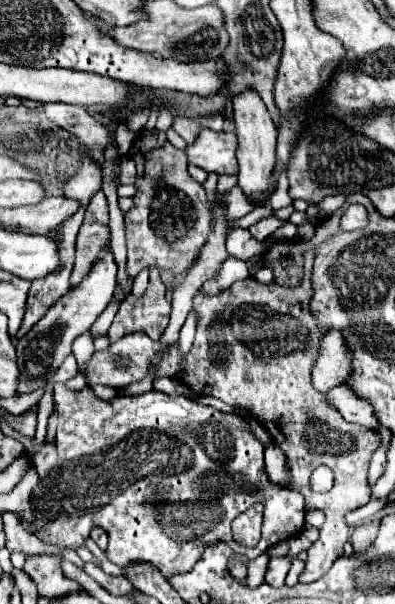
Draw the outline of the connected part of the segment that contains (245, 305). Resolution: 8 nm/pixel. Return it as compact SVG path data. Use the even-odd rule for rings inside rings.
M305 252L303 268L305 268L305 276L293 288L291 286L277 286L277 284L261 284L255 278L247 278L245 282L235 282L231 288L227 288L215 296L209 296L203 290L199 290L193 298L193 308L197 312L197 334L195 334L195 342L189 350L189 356L181 362L177 344L167 346L163 360L159 364L159 370L157 370L157 376L175 376L177 378L181 374L183 366L189 362L189 366L197 366L195 378L199 384L205 386L203 394L215 396L215 398L223 400L225 404L251 410L259 418L259 422L269 430L275 444L279 444L287 456L287 464L293 474L291 488L305 496L307 508L319 508L327 516L327 520L321 528L319 540L313 542L311 548L307 550L307 554L309 554L307 568L299 578L299 582L313 582L321 576L321 572L325 572L333 564L335 558L339 558L343 554L343 544L349 538L349 526L343 522L343 514L367 504L369 460L371 460L371 454L379 448L379 434L375 430L367 430L359 424L351 424L351 422L343 420L343 416L325 402L325 394L315 392L315 388L311 386L311 364L317 356L319 338L323 336L319 332L319 328L315 326L315 322L311 320L309 308L307 308L307 300L311 296L309 278L311 278L311 268L313 268L313 252ZM271 300L281 300L281 304L305 304L305 312L303 312L303 316L293 316L283 310L277 314L273 306L269 308ZM321 464L329 466L335 474L335 484L325 494L317 494L317 492L309 490L309 476Z

